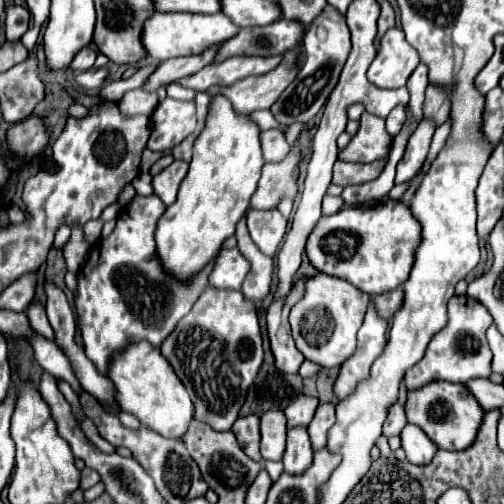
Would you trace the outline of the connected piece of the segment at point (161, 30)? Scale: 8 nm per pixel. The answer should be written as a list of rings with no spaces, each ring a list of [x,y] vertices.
[[[152,13],[148,21],[144,21],[144,31],[140,35],[140,43],[144,43],[144,51],[148,57],[156,61],[166,61],[182,55],[198,55],[214,43],[228,41],[238,33],[238,27],[222,13],[216,15],[188,15],[188,13]]]

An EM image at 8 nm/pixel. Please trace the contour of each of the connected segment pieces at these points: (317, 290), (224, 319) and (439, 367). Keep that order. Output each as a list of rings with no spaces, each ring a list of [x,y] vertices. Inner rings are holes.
[[[318,273],[314,277],[308,277],[304,281],[304,295],[302,299],[292,307],[290,311],[290,327],[292,327],[292,337],[296,341],[296,347],[302,351],[302,355],[308,359],[308,361],[314,361],[318,363],[320,367],[340,367],[350,355],[352,351],[356,349],[356,333],[358,329],[362,327],[364,323],[364,313],[366,313],[366,307],[368,307],[368,293],[356,289],[354,285],[346,283],[344,279],[338,279],[338,277],[330,277],[326,273]],[[318,305],[324,305],[332,319],[334,319],[334,333],[332,337],[328,337],[328,341],[324,341],[322,345],[310,345],[302,335],[300,335],[300,321],[304,319],[306,315],[306,309],[312,309],[312,307],[318,307]]]
[[[208,287],[198,301],[194,303],[192,311],[180,319],[176,329],[168,335],[168,339],[160,347],[162,355],[174,367],[178,379],[186,387],[192,403],[194,403],[194,419],[200,419],[214,427],[216,431],[230,431],[234,421],[238,419],[240,407],[248,393],[248,387],[258,375],[262,365],[262,337],[260,325],[256,317],[256,307],[250,299],[242,295],[242,291],[228,291],[228,289],[214,289]]]
[[[454,295],[448,301],[448,315],[450,315],[448,325],[432,337],[424,353],[424,359],[420,359],[420,363],[416,363],[406,371],[404,381],[408,391],[418,389],[434,379],[464,383],[466,379],[472,379],[472,377],[490,377],[492,351],[486,341],[486,329],[492,325],[490,311],[482,303],[476,303],[476,299],[470,299],[466,295],[462,297]]]

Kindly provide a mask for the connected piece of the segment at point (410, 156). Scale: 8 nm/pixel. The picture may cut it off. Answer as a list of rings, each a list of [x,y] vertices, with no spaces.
[[[424,119],[418,129],[412,133],[408,147],[404,151],[404,157],[400,159],[400,163],[396,165],[396,179],[394,183],[408,183],[412,177],[416,177],[416,173],[420,171],[426,155],[428,155],[428,147],[430,147],[430,139],[434,135],[434,123],[428,119]]]

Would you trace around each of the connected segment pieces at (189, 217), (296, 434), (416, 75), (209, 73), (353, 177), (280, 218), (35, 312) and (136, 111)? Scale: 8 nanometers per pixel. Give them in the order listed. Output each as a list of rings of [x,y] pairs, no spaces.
[[[214,95],[210,99],[204,129],[194,139],[192,153],[194,155],[192,155],[188,173],[180,183],[178,199],[164,211],[164,215],[158,221],[158,227],[156,227],[158,257],[160,257],[162,265],[178,279],[188,279],[190,275],[198,273],[210,259],[214,259],[218,255],[224,239],[234,235],[236,223],[244,217],[244,213],[250,205],[250,197],[256,191],[256,185],[260,179],[260,169],[264,165],[258,125],[248,115],[238,115],[224,95]]]
[[[290,427],[286,453],[284,453],[284,471],[290,475],[304,473],[312,465],[312,443],[308,435],[308,427]]]
[[[418,63],[418,67],[412,71],[406,87],[410,91],[410,109],[416,119],[422,119],[422,103],[424,103],[424,91],[428,87],[428,75],[426,75],[424,63]]]
[[[238,55],[232,59],[224,59],[220,63],[210,63],[204,69],[200,69],[196,75],[188,75],[176,83],[188,89],[194,89],[194,91],[208,91],[214,85],[226,87],[250,75],[264,75],[272,71],[274,67],[278,67],[280,61],[282,61],[280,55],[276,57]]]
[[[378,159],[378,161],[372,161],[372,163],[336,161],[332,183],[340,185],[340,187],[348,187],[348,185],[360,185],[360,183],[372,181],[382,173],[382,169],[386,167],[386,161],[388,159]]]
[[[278,209],[248,211],[248,231],[264,255],[274,255],[286,233],[286,217]]]
[[[34,299],[34,301],[30,303],[30,307],[26,309],[26,313],[28,313],[30,325],[32,325],[32,327],[36,327],[36,331],[38,331],[38,333],[42,333],[42,335],[44,335],[44,337],[48,337],[48,339],[54,339],[54,331],[52,331],[50,323],[48,323],[46,309],[44,309],[44,305],[42,305],[38,299]]]
[[[134,89],[122,97],[120,111],[124,115],[150,115],[156,105],[158,105],[158,93]]]

